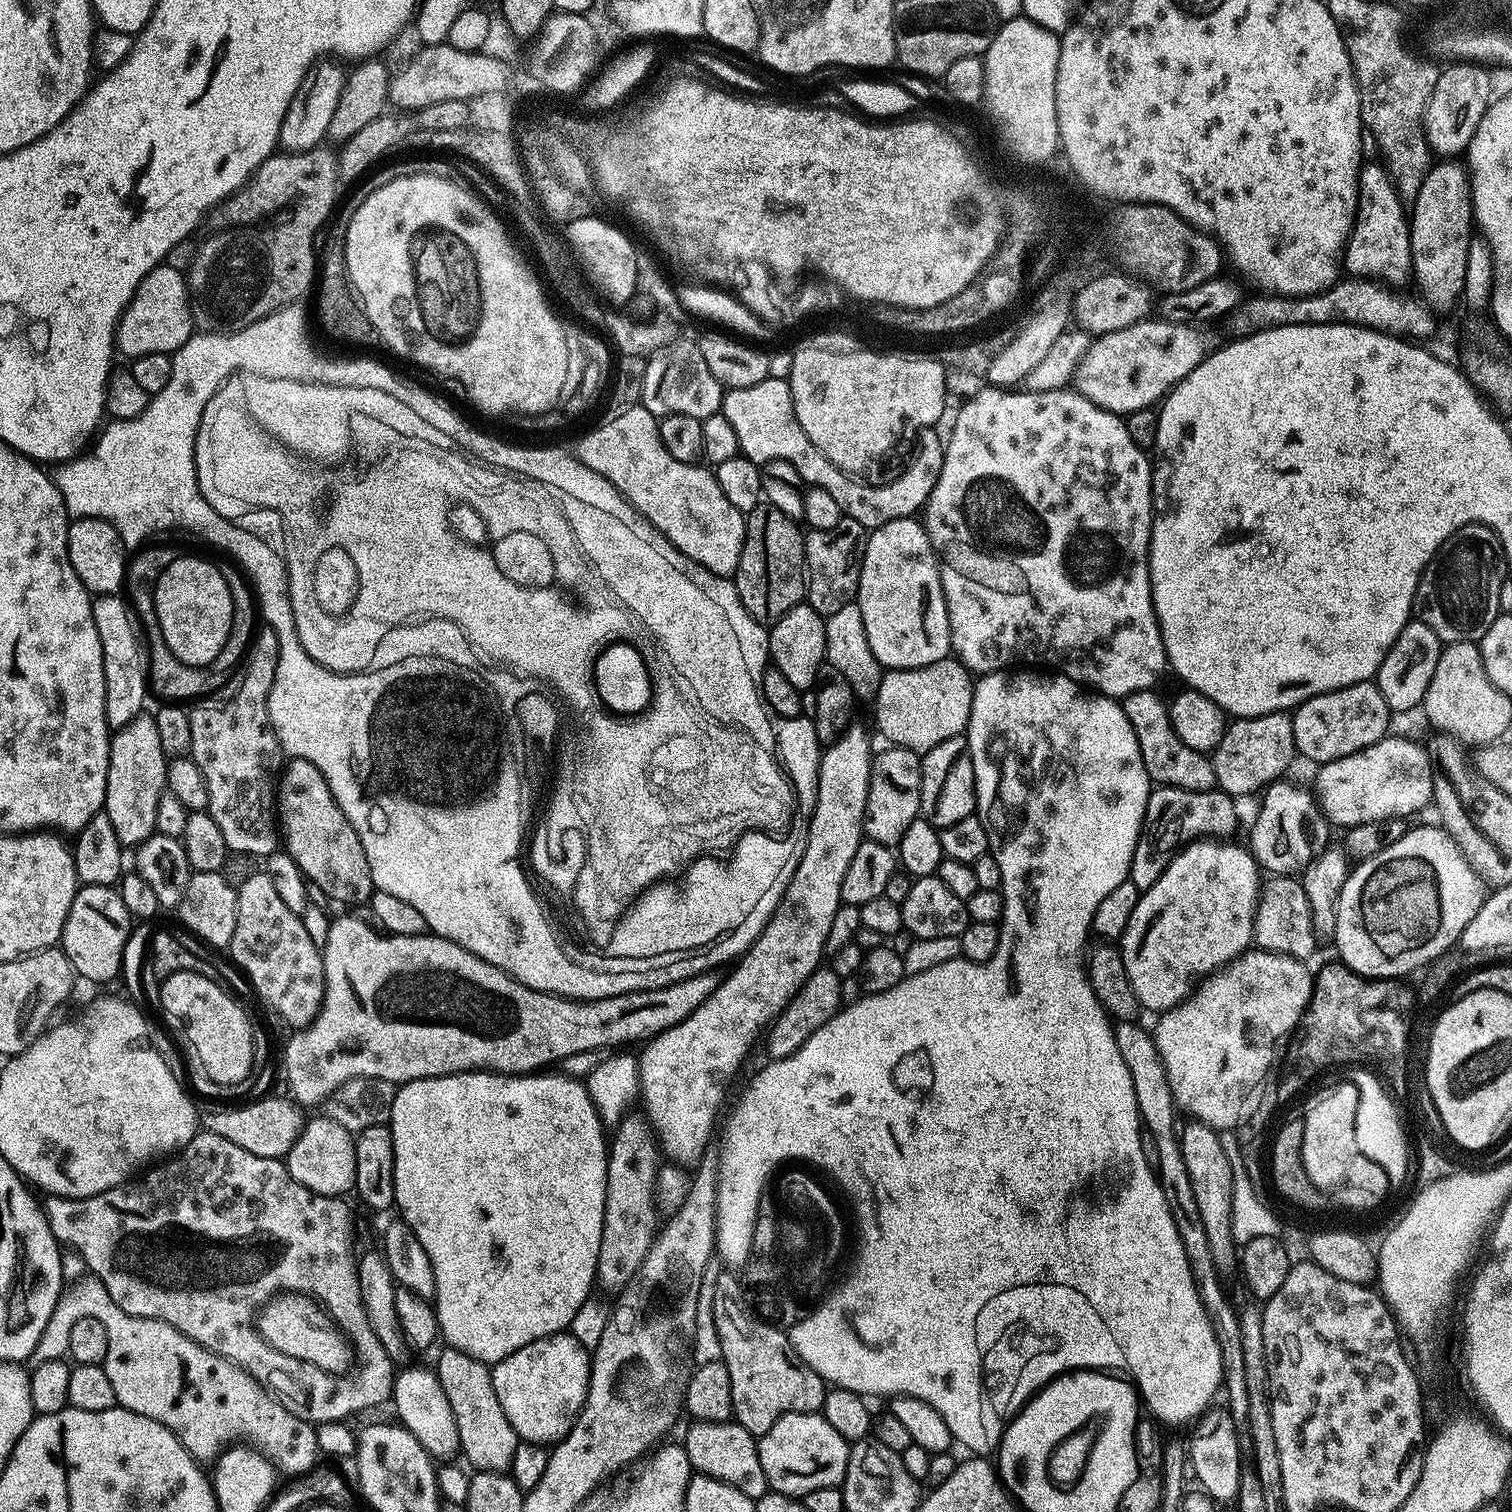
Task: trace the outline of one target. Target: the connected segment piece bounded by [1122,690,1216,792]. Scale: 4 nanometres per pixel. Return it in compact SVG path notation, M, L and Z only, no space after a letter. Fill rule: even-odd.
M1156 690L1135 692L1122 700L1126 718L1130 718L1130 726L1134 728L1134 738L1138 738L1138 750L1142 754L1149 780L1160 786L1191 792L1213 791L1216 779L1211 759L1203 752L1190 750L1190 746L1178 738L1168 718L1168 704L1158 693Z

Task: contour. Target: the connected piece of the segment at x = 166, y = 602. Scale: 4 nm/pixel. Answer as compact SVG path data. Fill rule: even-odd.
M184 554L162 570L154 590L154 606L162 638L166 638L174 658L191 668L207 669L227 644L232 629L234 602L227 575L220 573L218 565L200 556Z

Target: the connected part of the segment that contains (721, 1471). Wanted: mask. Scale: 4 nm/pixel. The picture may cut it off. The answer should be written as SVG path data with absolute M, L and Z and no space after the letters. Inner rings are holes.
M696 1422L691 1426L693 1428L682 1437L682 1443L693 1469L699 1475L709 1476L718 1482L726 1482L726 1486L742 1490L742 1494L746 1494L746 1498L754 1502L770 1491L768 1479L762 1470L762 1462L758 1458L757 1437L751 1436L741 1424L735 1422L723 1424Z

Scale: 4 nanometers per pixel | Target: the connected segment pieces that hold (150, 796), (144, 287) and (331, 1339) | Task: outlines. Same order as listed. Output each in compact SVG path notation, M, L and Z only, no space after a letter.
M146 712L117 729L111 742L103 811L108 813L121 845L139 846L156 832L158 798L165 792L168 783L168 757L161 749L156 719Z
M165 262L150 270L146 278L134 290L126 310L120 316L116 327L116 348L127 358L142 354L173 353L179 350L194 335L192 306L188 294L188 282L183 271L171 268Z
M282 1294L269 1301L259 1316L259 1335L263 1336L267 1344L274 1346L274 1350L312 1364L324 1372L342 1374L348 1370L352 1360L351 1345L327 1311L312 1297Z

